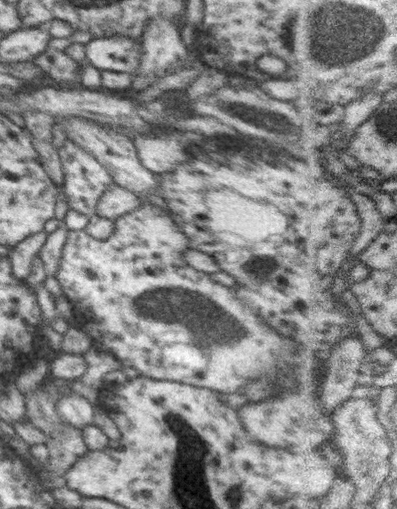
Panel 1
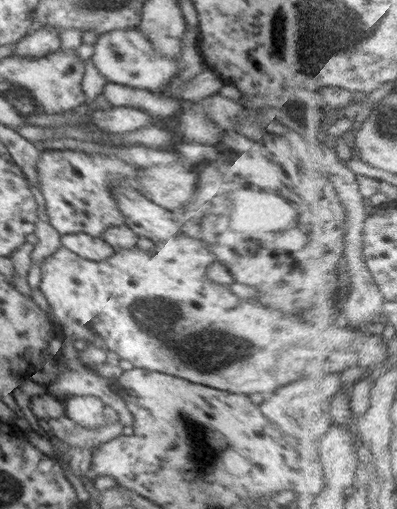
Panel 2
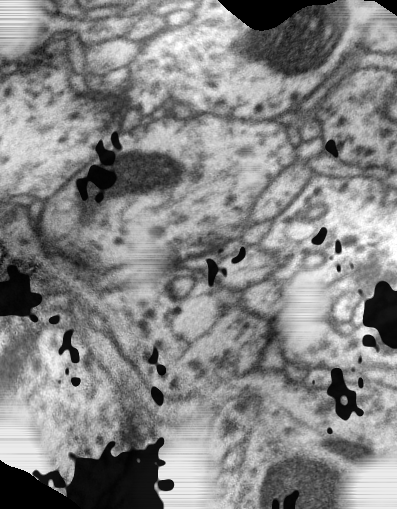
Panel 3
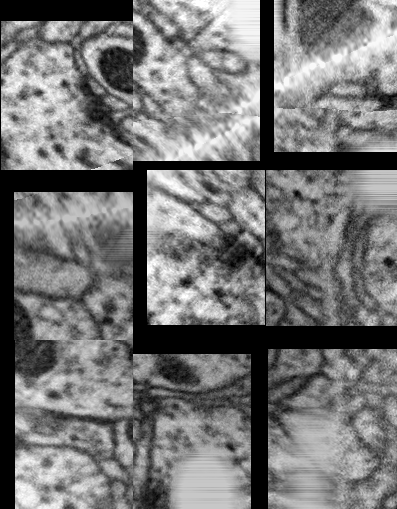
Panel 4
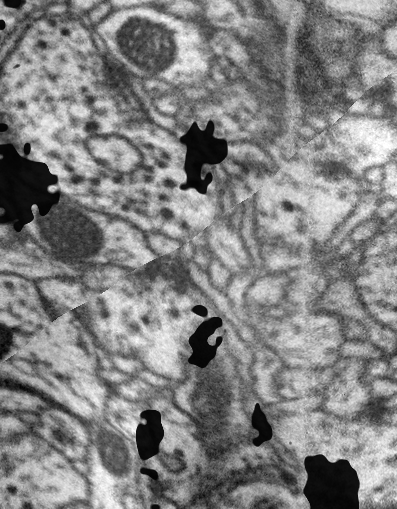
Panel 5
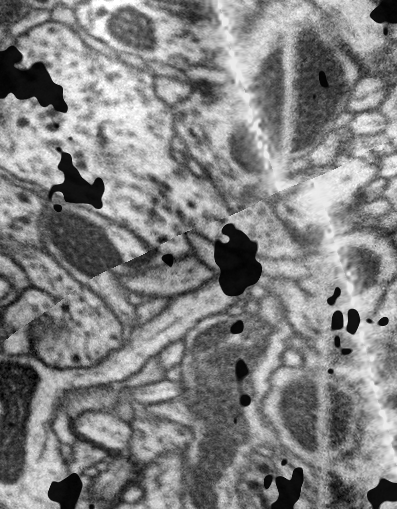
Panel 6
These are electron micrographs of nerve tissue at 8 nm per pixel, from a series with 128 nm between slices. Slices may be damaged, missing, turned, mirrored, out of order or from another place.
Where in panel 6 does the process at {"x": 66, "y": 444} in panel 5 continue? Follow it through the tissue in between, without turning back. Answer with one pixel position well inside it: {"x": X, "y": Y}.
{"x": 84, "y": 454}

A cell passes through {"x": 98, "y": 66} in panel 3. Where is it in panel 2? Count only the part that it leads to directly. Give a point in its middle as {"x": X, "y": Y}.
{"x": 89, "y": 412}

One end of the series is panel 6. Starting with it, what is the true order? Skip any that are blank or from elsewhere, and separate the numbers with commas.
6, 5, 4, 3, 2, 1

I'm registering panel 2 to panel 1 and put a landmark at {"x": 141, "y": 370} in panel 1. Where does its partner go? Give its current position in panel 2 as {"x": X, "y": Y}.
{"x": 141, "y": 361}

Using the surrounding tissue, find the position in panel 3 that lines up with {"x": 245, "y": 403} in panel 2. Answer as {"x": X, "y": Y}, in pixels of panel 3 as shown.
{"x": 40, "y": 191}

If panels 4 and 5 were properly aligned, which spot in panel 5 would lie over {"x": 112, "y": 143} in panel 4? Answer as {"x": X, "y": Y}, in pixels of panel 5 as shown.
{"x": 139, "y": 129}

